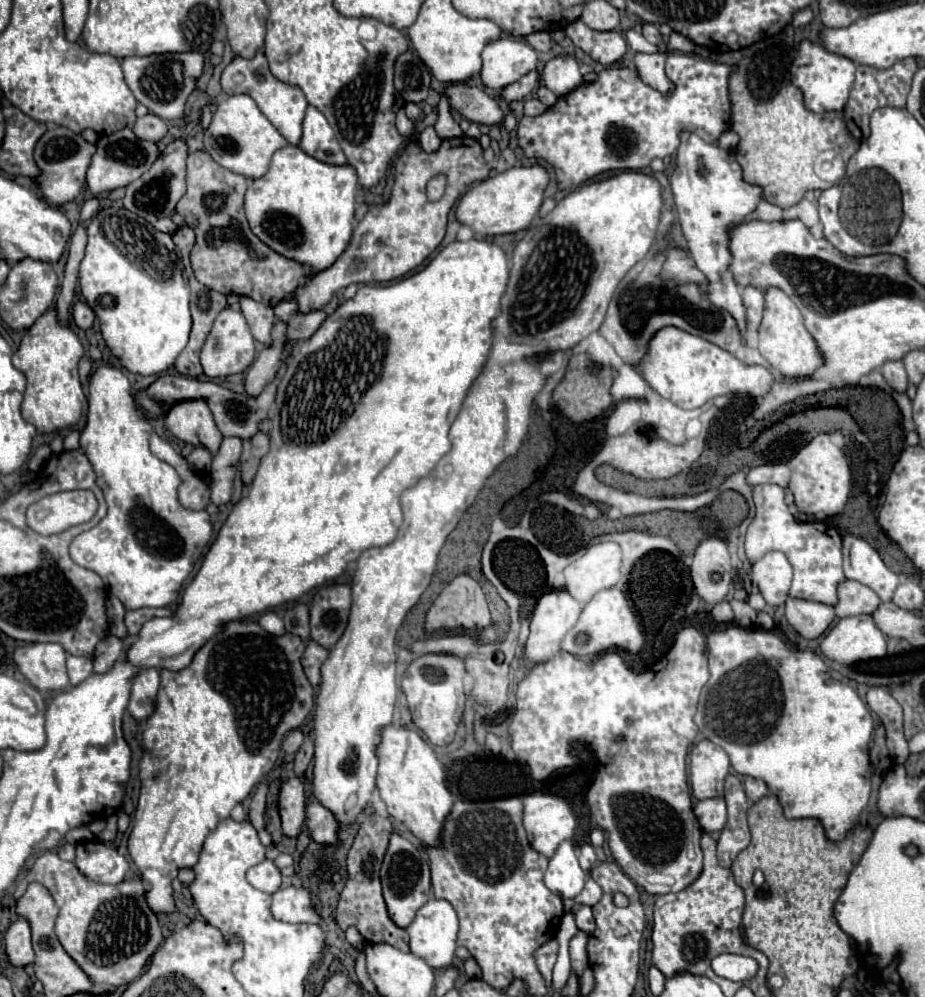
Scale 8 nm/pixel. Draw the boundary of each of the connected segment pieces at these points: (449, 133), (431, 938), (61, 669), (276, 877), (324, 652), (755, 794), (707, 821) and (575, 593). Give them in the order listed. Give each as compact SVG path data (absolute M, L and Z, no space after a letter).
M441 98L439 118L437 118L437 122L435 122L435 132L437 132L437 136L439 136L441 140L463 136L463 130L461 130L459 124L451 118L451 108L449 108L447 98Z
M431 898L415 916L415 920L407 926L409 932L409 940L411 940L411 952L415 956L419 956L421 960L425 960L431 968L449 968L455 956L455 948L457 948L457 930L459 930L459 920L455 910L451 908L449 902L445 900L435 900Z
M23 644L13 654L19 672L37 690L65 690L69 684L61 644Z
M263 860L261 864L249 868L247 880L257 890L263 890L267 894L273 894L281 886L281 872L279 872L279 868L271 860Z
M309 640L305 652L303 652L303 658L301 658L301 664L303 664L303 670L311 682L311 686L319 686L319 680L321 680L321 664L327 660L329 656L329 650L327 648L321 648L319 644L313 644L313 640Z
M747 776L743 784L745 784L745 794L747 794L747 798L751 802L757 802L757 800L761 800L767 794L767 784L763 780L757 780L757 778Z
M709 798L695 804L695 816L697 822L705 832L719 832L725 828L727 822L727 810L723 798Z
M615 542L591 546L585 556L565 568L565 588L579 602L587 604L599 590L613 588L621 576L621 548Z

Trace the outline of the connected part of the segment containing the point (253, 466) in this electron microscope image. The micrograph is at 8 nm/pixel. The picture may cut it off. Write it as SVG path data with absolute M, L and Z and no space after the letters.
M259 432L255 434L251 440L243 442L243 454L241 454L241 480L245 484L245 488L249 488L249 484L253 482L253 476L259 468L261 458L269 452L269 438L267 434Z

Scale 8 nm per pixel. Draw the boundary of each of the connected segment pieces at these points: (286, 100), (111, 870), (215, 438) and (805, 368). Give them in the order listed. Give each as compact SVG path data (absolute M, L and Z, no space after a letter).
M261 50L253 58L233 56L233 60L227 64L227 68L221 74L221 88L223 88L223 94L227 94L227 96L233 96L233 94L251 96L257 102L259 110L269 118L269 122L289 140L289 144L299 144L307 100L305 100L301 88L285 84L271 74L267 58Z
M81 842L77 844L75 866L93 882L119 884L123 882L129 862L113 846L103 842Z
M181 400L181 404L173 404L165 416L165 428L175 438L203 446L211 454L217 454L223 440L205 400Z
M769 288L765 292L765 314L759 326L759 352L785 378L813 380L813 372L823 364L821 350L805 328L799 308L779 288Z

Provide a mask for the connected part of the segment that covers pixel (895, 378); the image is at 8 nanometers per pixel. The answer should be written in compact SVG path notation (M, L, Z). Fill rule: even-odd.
M887 362L883 368L881 368L887 384L895 390L895 392L905 392L907 390L907 372L905 372L905 366L903 362Z

